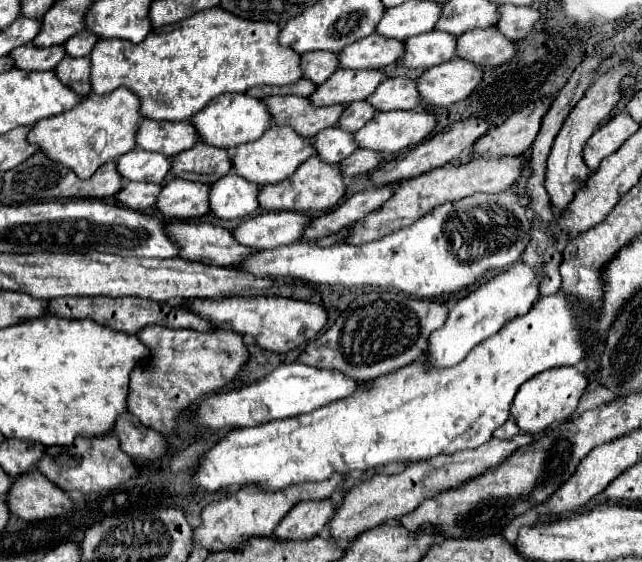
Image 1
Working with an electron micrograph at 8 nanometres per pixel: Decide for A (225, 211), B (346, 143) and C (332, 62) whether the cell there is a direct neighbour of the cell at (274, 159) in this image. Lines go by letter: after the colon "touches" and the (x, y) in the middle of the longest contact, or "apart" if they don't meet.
A: touches (246, 178)
B: touches (313, 145)
C: apart

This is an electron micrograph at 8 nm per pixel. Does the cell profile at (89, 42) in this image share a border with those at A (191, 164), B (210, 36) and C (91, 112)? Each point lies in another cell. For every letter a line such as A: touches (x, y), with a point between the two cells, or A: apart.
A: apart
B: touches (94, 47)
C: apart

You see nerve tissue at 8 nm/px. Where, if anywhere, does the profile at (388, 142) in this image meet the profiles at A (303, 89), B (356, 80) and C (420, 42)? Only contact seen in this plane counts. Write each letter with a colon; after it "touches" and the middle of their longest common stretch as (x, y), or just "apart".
A: apart
B: apart
C: apart

